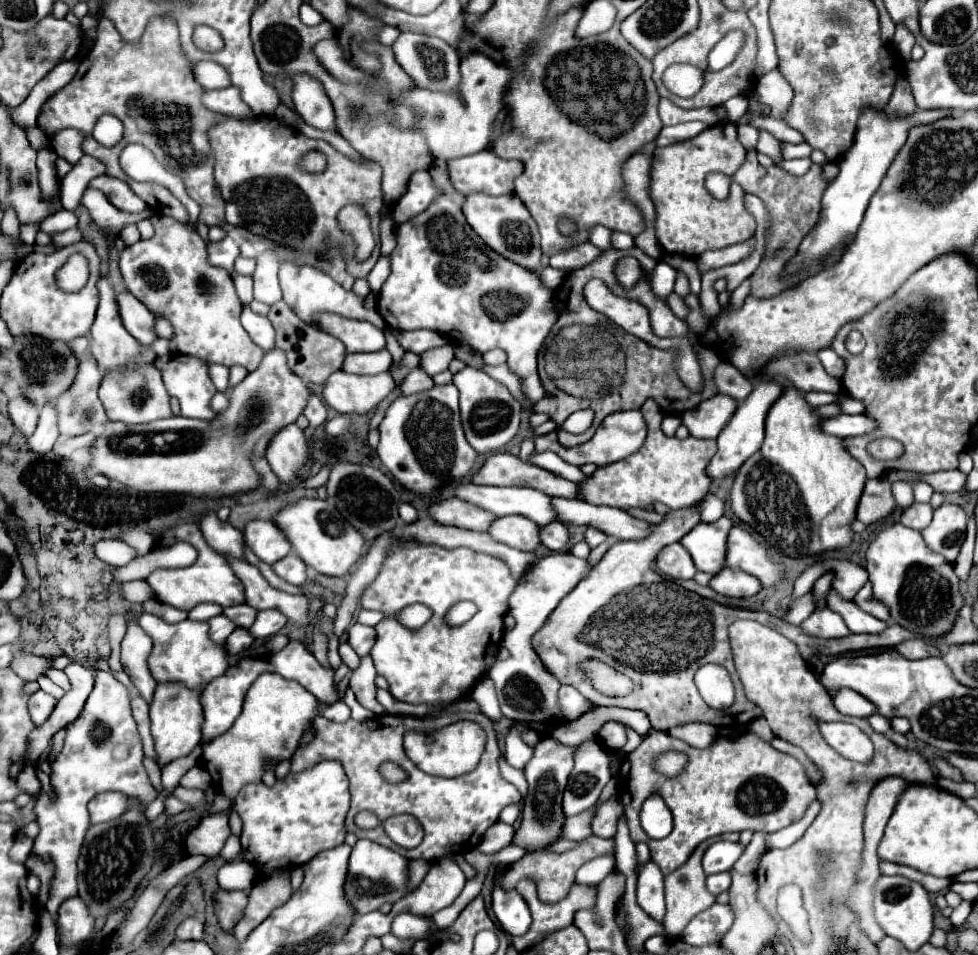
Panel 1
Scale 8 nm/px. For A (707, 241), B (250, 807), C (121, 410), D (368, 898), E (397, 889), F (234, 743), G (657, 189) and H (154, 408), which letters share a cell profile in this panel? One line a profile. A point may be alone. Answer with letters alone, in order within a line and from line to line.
A G
B
C H
D E
F

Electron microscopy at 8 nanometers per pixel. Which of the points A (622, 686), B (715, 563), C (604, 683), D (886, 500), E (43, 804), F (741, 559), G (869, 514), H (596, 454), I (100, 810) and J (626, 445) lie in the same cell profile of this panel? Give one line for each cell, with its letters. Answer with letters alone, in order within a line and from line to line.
A C
B
D G
E
F
H J
I

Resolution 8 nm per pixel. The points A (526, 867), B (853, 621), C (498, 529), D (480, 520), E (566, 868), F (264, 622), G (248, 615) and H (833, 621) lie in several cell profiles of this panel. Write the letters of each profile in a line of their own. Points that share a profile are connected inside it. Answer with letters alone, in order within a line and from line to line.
A E
B
C
D
F
G
H

